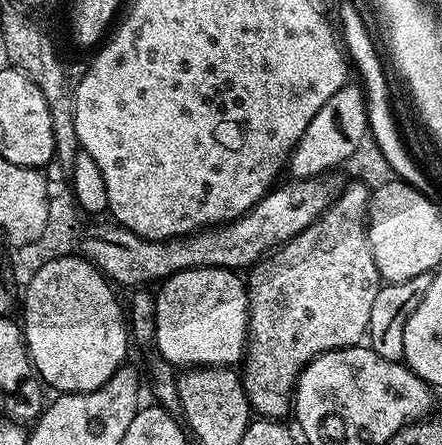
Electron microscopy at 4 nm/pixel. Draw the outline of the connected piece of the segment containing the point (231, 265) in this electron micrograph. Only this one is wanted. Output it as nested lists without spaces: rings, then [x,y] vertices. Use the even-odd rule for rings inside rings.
[[[330,175],[303,177],[291,180],[291,185],[279,184],[262,196],[243,217],[227,221],[225,225],[187,233],[185,237],[151,243],[148,239],[123,229],[117,223],[109,223],[110,225],[104,226],[103,229],[92,230],[86,238],[83,236],[77,242],[76,249],[115,286],[146,287],[150,285],[149,281],[158,283],[185,269],[213,267],[246,271],[285,241],[300,235],[304,227],[311,225],[333,203],[336,188],[334,189],[332,178]]]

